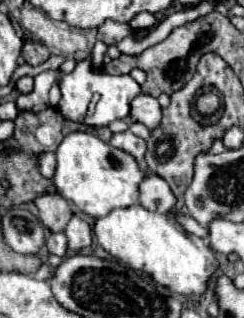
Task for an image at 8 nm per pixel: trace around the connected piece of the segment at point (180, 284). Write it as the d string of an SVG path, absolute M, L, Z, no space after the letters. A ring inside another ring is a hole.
M140 204L128 208L116 208L108 216L98 218L94 224L98 244L132 270L140 270L154 278L160 286L166 286L174 294L202 294L208 278L216 272L218 260L206 240L188 234L172 214L150 212Z

